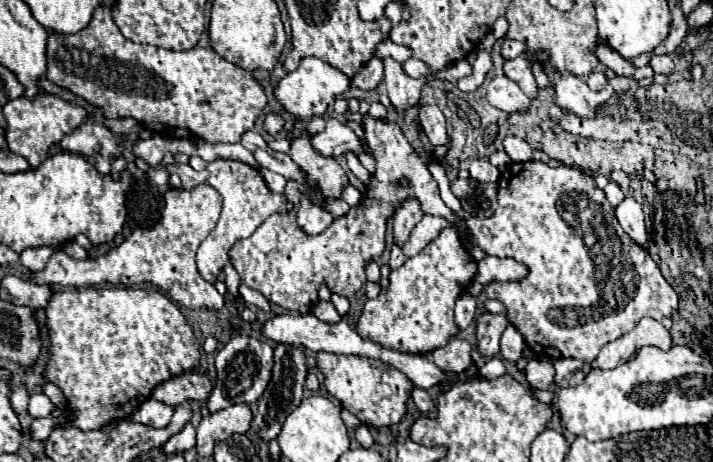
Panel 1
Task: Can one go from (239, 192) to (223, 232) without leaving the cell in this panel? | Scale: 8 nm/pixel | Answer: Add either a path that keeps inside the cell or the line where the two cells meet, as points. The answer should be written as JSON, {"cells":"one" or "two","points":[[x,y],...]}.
{"cells":"one","points":[[222,224]]}

